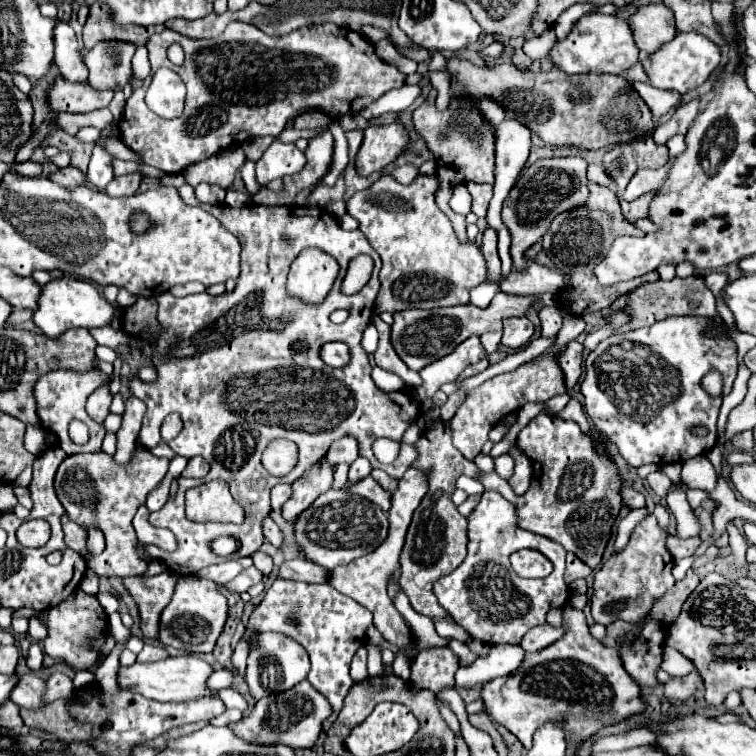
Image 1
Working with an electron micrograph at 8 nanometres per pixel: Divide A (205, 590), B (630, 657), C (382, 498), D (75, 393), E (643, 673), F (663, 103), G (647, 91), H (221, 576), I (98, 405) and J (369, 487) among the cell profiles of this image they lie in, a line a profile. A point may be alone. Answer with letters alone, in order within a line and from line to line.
A
B E
C J
D
F G
H
I

